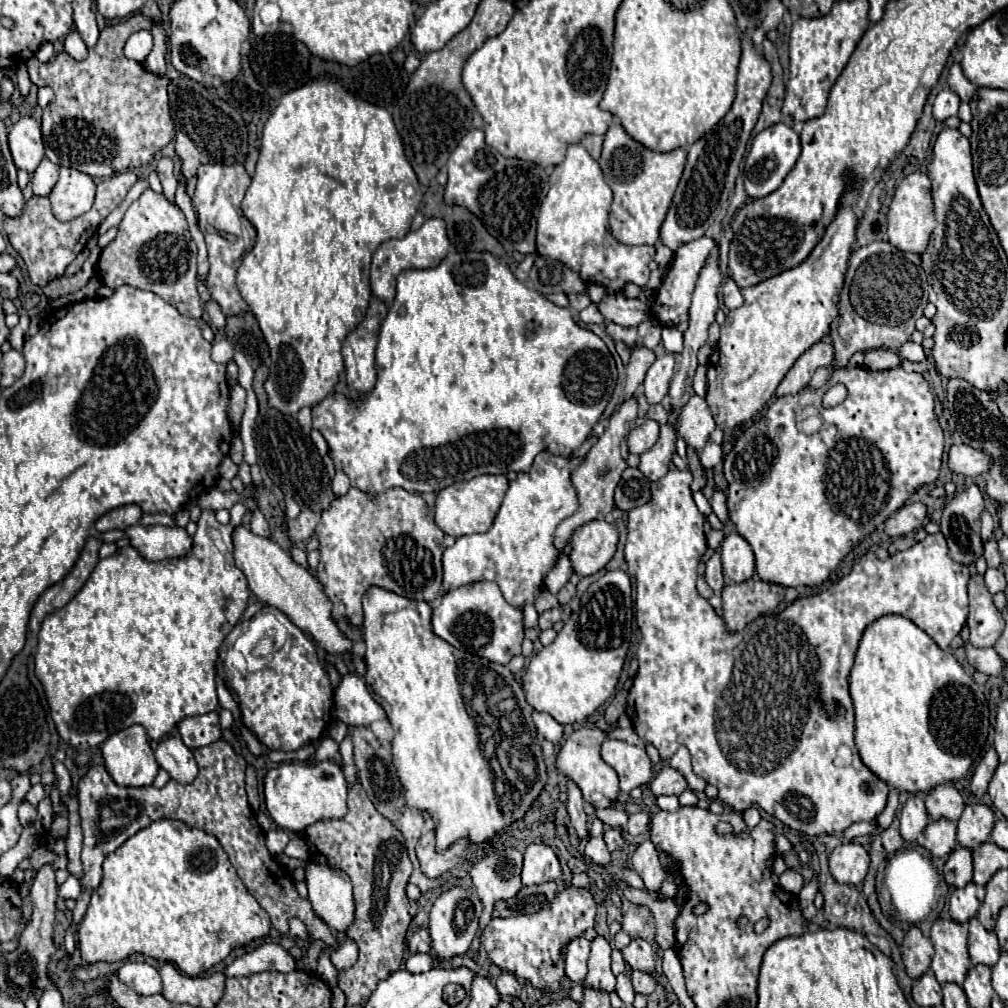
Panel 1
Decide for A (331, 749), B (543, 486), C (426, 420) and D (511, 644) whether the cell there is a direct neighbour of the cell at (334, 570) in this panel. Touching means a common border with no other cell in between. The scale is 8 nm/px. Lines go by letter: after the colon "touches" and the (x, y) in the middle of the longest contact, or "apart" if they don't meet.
A: apart
B: touches (442, 569)
C: touches (384, 491)
D: touches (439, 597)

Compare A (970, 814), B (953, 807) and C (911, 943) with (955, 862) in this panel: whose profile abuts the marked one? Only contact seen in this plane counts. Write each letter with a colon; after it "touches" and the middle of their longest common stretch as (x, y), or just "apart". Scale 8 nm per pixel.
A: touches (965, 847)
B: apart
C: apart

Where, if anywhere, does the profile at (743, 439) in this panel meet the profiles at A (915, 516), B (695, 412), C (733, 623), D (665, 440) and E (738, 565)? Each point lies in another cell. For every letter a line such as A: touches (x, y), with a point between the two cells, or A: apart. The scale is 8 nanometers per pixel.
A: touches (893, 513)
B: apart
C: touches (770, 582)
D: apart
E: touches (751, 549)

